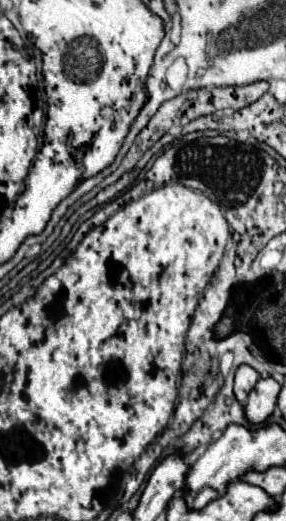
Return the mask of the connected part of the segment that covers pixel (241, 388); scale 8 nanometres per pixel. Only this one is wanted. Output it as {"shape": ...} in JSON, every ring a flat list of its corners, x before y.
{"shape":[[242,364,242,366,236,370,234,394,236,394,236,400,238,400,240,404,246,404,248,394,250,394,250,390,256,386,258,378,260,378,258,372,256,372,252,366,248,366,248,364]]}

